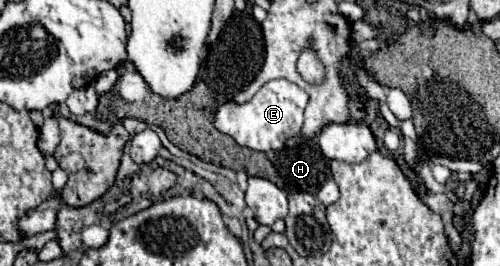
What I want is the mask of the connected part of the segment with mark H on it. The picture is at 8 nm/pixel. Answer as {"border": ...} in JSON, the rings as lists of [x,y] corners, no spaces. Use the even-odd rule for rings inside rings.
{"border":[[[196,81],[196,87],[192,91],[176,99],[162,99],[154,93],[148,93],[142,105],[138,107],[132,103],[126,103],[114,89],[108,95],[100,97],[96,117],[108,119],[108,121],[116,121],[124,117],[138,117],[138,119],[148,121],[148,125],[160,125],[166,131],[168,139],[182,151],[196,155],[198,159],[204,157],[204,161],[216,161],[216,165],[228,165],[228,169],[234,169],[234,171],[244,169],[248,175],[264,177],[272,181],[274,185],[278,185],[280,189],[284,189],[286,193],[306,191],[306,193],[316,195],[316,191],[328,179],[328,159],[324,159],[316,143],[300,143],[294,147],[284,147],[282,151],[268,151],[268,153],[252,151],[248,147],[238,145],[236,141],[232,141],[232,137],[220,133],[214,127],[216,109],[218,109],[216,95],[208,89],[204,81]]]}

